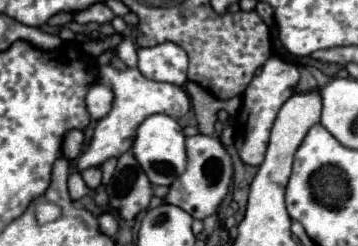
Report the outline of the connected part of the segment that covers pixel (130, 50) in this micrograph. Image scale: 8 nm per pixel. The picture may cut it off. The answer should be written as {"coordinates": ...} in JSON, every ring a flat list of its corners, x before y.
{"coordinates":[[125,36,121,40,121,44,115,48,115,52,127,66,137,66,137,46,133,44,133,40,129,36]]}

